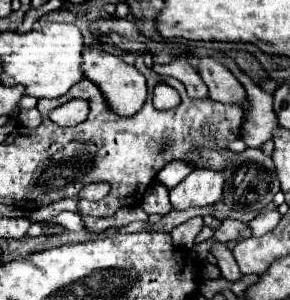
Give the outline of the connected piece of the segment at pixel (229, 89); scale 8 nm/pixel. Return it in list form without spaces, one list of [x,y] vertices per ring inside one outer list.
[[[203,56],[203,58],[199,58],[197,72],[201,74],[203,82],[207,84],[211,100],[225,102],[225,104],[235,104],[237,102],[243,108],[247,108],[245,88],[221,62],[217,62],[211,56]]]

